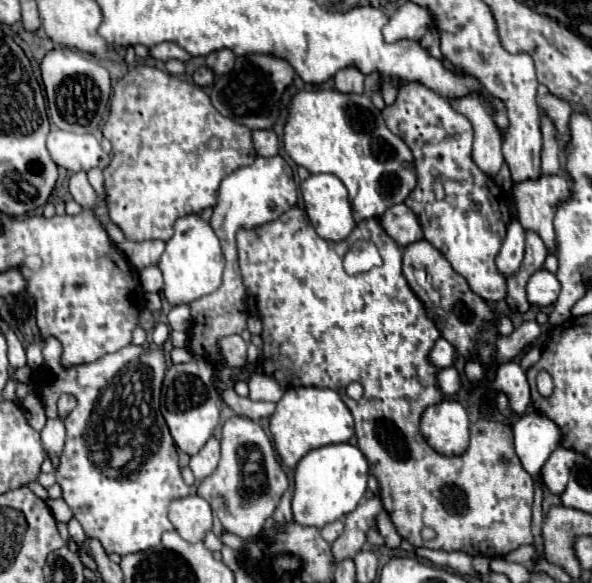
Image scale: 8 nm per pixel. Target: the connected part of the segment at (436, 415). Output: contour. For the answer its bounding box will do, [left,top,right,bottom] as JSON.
[421,400,469,456]

